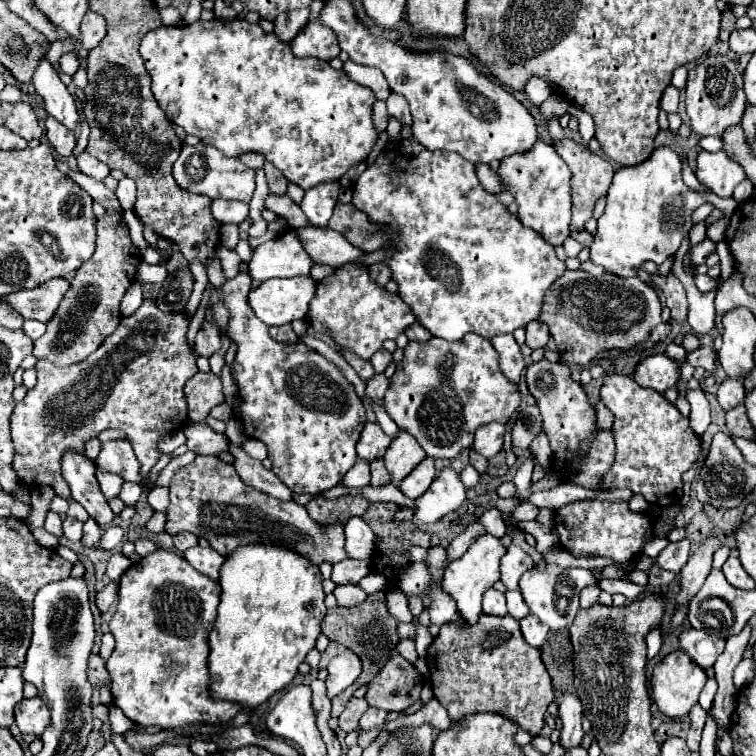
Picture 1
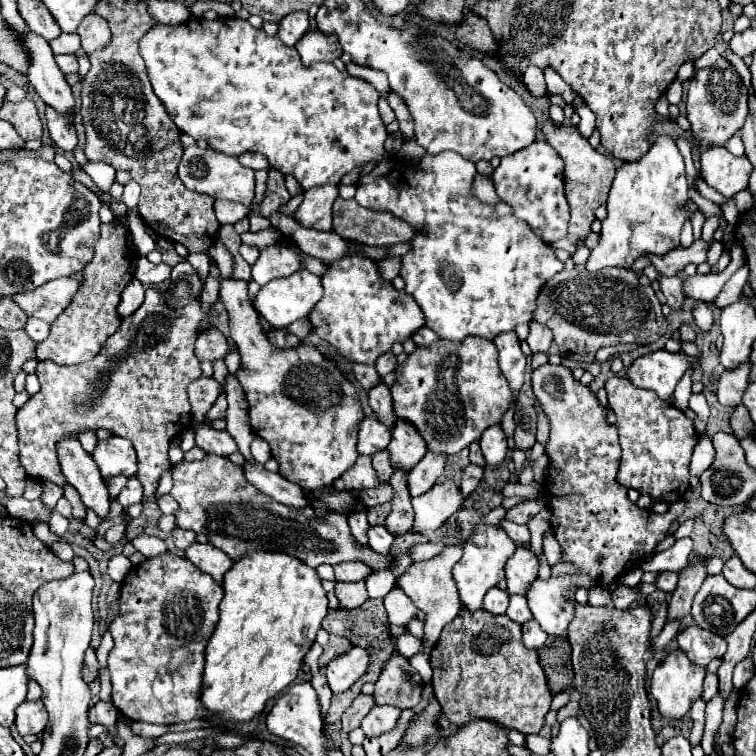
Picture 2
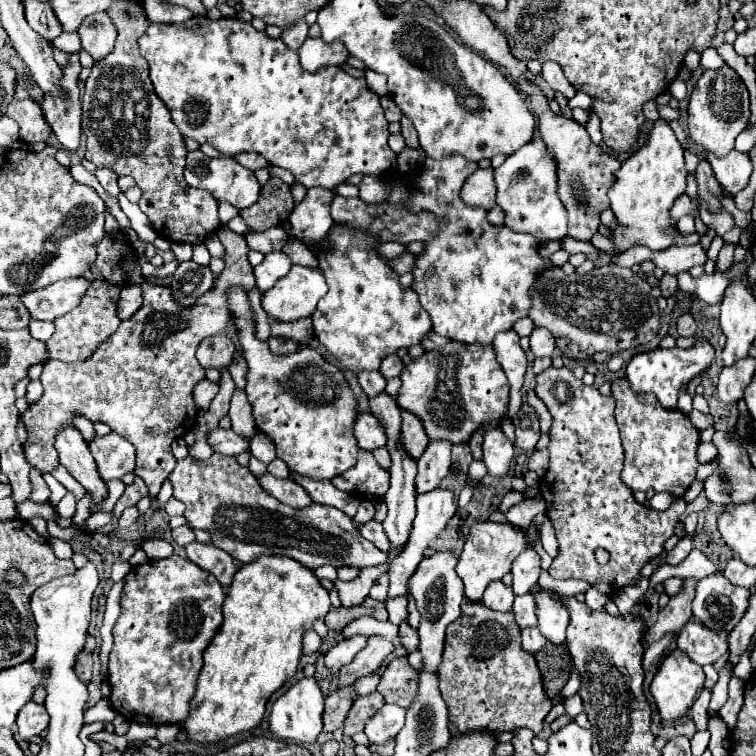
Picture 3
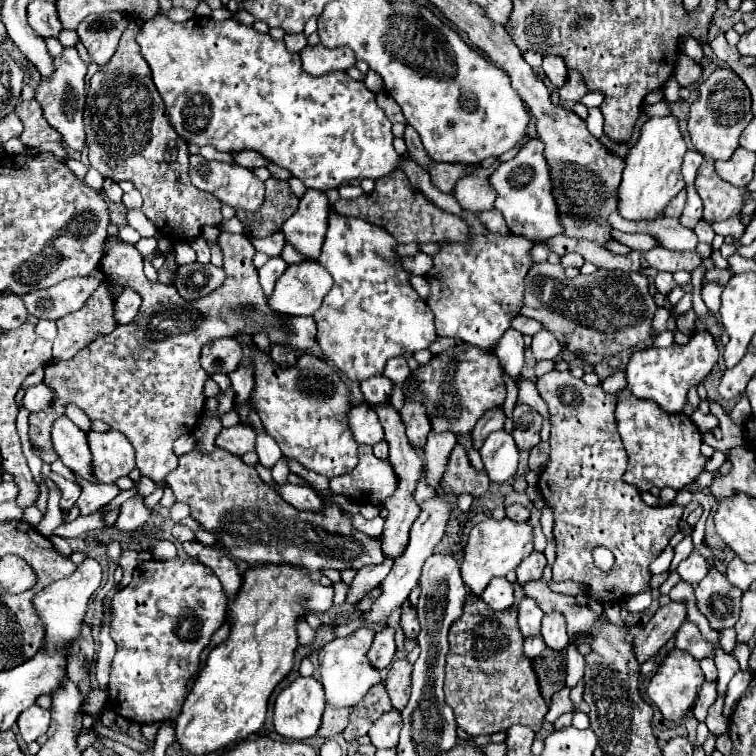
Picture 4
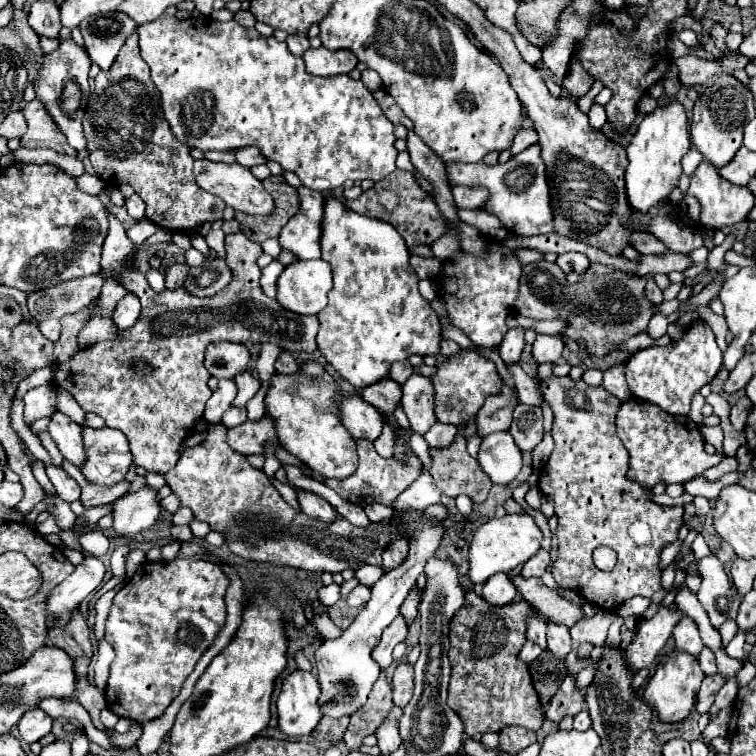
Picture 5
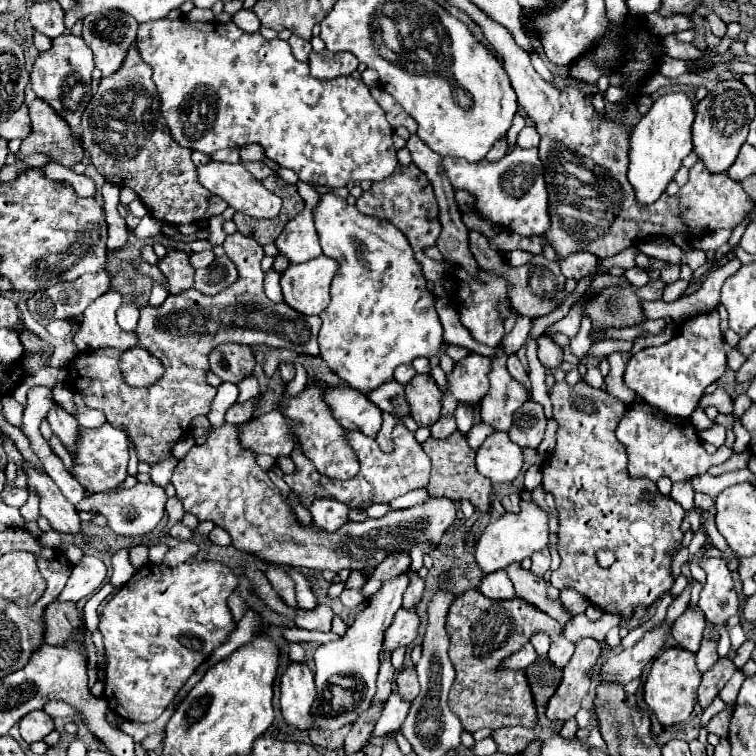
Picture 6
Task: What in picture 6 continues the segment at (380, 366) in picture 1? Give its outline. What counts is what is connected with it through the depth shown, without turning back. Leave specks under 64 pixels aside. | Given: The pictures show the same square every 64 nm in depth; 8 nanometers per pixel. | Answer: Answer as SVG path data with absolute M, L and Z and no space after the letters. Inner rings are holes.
M402 364L402 366L396 368L396 372L394 372L394 380L400 382L400 384L404 384L404 386L406 386L414 376L416 376L416 370L414 370L412 364Z

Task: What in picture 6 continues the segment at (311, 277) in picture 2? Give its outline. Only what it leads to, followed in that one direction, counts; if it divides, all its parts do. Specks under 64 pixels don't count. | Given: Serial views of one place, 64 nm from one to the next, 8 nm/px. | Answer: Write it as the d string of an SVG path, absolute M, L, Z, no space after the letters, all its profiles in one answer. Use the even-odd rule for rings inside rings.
M324 254L318 258L312 258L304 264L288 266L280 278L284 302L302 314L320 314L330 304L330 284L334 280L338 268L340 268L340 264L334 258L328 258Z

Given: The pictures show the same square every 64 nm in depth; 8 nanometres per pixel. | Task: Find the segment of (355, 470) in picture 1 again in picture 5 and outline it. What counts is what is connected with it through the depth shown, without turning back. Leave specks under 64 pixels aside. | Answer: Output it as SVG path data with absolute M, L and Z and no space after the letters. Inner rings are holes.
M402 430L400 432L400 440L404 442L406 446L406 452L404 452L404 458L382 458L380 454L376 454L374 450L374 444L370 440L362 440L358 438L356 440L356 446L358 446L358 456L360 456L360 464L358 464L358 470L346 478L346 480L324 480L324 484L328 488L332 488L334 492L338 492L344 500L352 502L352 504L358 504L358 506L366 506L366 504L372 504L372 502L380 502L380 504L392 504L406 488L412 486L414 480L418 480L418 476L422 474L422 460L414 454L412 446L410 446L410 432L408 430Z

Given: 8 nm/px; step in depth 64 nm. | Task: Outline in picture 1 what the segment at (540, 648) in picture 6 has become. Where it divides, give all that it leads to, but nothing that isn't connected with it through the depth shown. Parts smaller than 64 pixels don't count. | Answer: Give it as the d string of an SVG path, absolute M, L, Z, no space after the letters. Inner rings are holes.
M506 592L506 602L508 602L508 614L514 616L516 620L522 620L530 614L520 592Z

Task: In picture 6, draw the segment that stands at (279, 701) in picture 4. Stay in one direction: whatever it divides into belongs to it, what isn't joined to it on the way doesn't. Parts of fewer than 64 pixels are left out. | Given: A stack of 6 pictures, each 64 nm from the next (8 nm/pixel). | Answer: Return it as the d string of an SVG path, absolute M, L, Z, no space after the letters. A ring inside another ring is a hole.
M290 662L280 680L280 710L294 728L310 728L310 708L316 696L314 674L302 662Z

